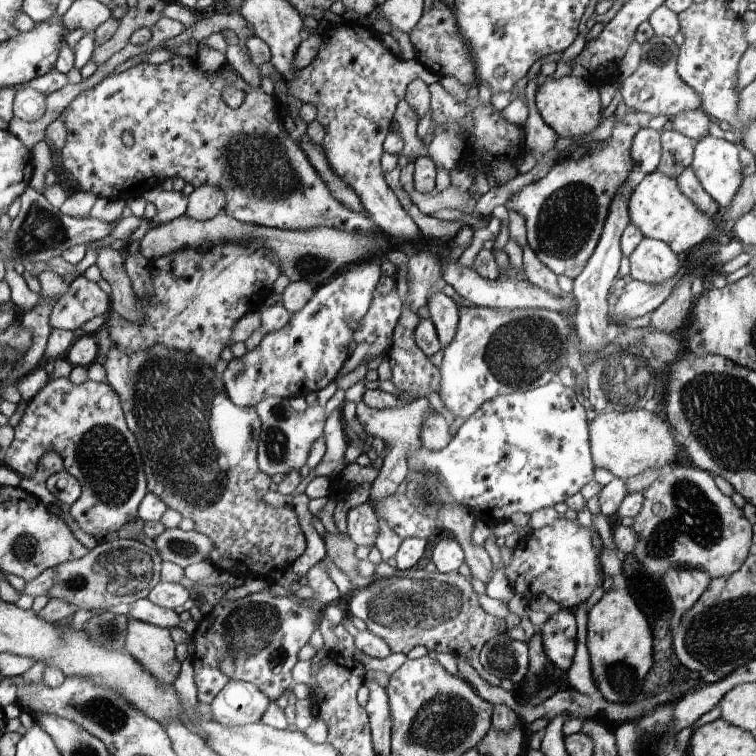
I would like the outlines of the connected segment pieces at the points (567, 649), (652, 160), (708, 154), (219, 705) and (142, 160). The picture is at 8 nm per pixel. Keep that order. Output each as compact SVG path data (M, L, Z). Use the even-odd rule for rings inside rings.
M562 609L549 616L540 630L549 661L567 672L573 667L577 653L577 623L572 610Z
M646 125L634 136L631 145L633 170L629 176L632 186L639 184L646 176L658 169L661 162L661 131Z
M708 134L694 144L692 173L696 176L702 189L718 204L721 211L730 205L743 182L739 152L740 148L734 142L713 138Z
M230 680L207 708L211 720L222 727L246 727L261 721L270 704L256 686Z
M174 55L173 58L170 58L167 62L158 65L143 62L121 74L109 75L108 78L102 80L102 82L94 86L94 88L86 90L76 96L76 98L68 104L68 107L62 112L59 118L64 122L67 133L66 143L61 147L62 166L72 174L72 178L76 180L76 184L78 184L80 191L90 192L96 196L103 196L112 201L128 200L145 196L149 190L156 188L156 186L161 186L161 184L169 178L181 178L186 184L191 184L194 189L208 184L222 190L225 195L223 212L242 223L293 230L310 229L319 225L329 228L346 229L347 231L374 231L378 229L369 216L363 213L354 213L352 210L345 208L345 205L337 202L337 198L329 192L329 189L325 186L325 182L316 174L316 170L314 170L313 166L310 166L310 162L308 162L304 150L300 150L298 144L296 144L294 140L288 138L288 132L286 132L286 128L284 128L284 122L282 122L282 118L278 116L278 106L276 106L274 98L272 98L270 94L266 94L266 92L262 90L261 85L255 86L246 83L228 63L221 70L210 74L204 72L202 68L199 68L196 61L192 58L180 55ZM228 85L235 86L246 93L246 98L244 98L244 102L242 102L239 108L230 108L230 106L227 106L223 101L222 90L224 86ZM124 132L132 132L135 139L135 144L133 146L126 147L123 144L122 136Z

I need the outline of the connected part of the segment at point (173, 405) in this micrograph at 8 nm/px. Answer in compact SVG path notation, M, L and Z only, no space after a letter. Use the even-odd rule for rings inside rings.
M111 342L109 350L104 354L104 362L102 366L106 371L106 378L110 387L121 398L121 404L124 406L125 418L128 422L129 430L136 438L141 458L145 466L145 476L148 478L148 493L153 493L155 496L161 498L168 508L176 510L181 517L192 520L195 525L195 532L204 534L208 539L214 542L212 553L209 555L208 564L221 568L227 572L229 577L235 572L237 565L234 562L242 562L248 564L246 572L268 572L278 571L284 569L290 562L295 562L296 558L306 550L306 536L298 524L298 518L294 514L292 507L286 506L283 508L276 508L266 504L263 497L270 488L273 480L268 477L264 472L261 472L257 464L257 448L259 434L261 430L260 420L257 411L254 407L236 407L227 396L222 376L215 372L214 366L208 365L194 354L183 352L177 349L172 349L168 345L159 344L144 347L140 351L131 353L128 349L121 347L117 343Z

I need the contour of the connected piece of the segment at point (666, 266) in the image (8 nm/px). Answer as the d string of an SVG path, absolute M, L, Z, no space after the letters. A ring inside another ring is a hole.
M643 239L629 259L630 275L634 280L660 285L679 272L684 258L676 255L668 244Z

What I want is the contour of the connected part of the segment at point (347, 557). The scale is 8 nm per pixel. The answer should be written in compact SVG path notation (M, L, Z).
M326 531L322 538L326 545L326 557L352 579L356 574L355 567L358 562L354 555L356 546L347 534L332 534Z

